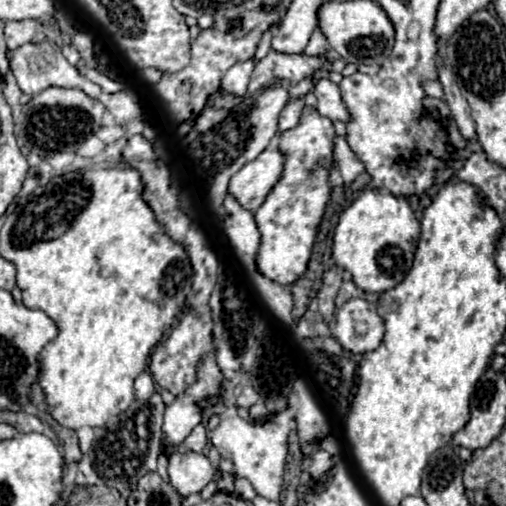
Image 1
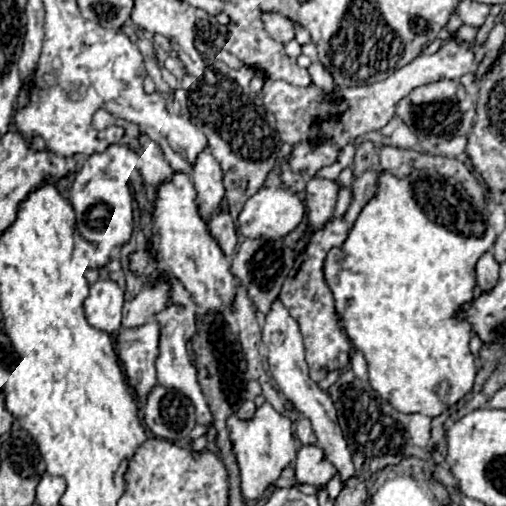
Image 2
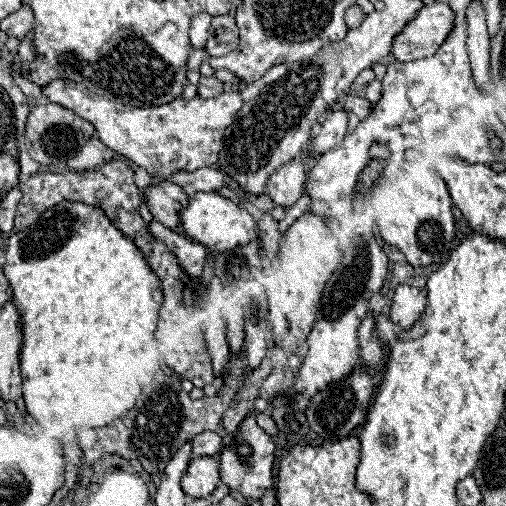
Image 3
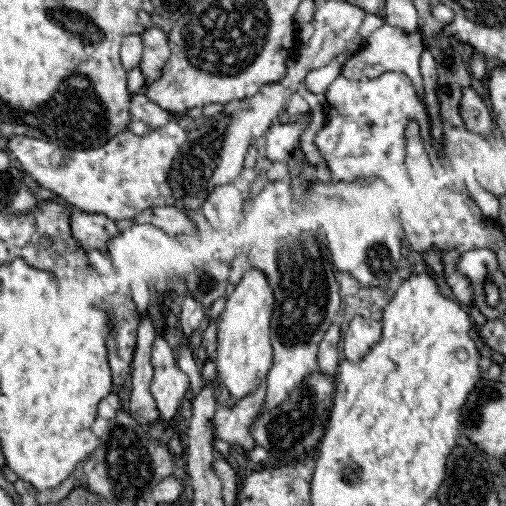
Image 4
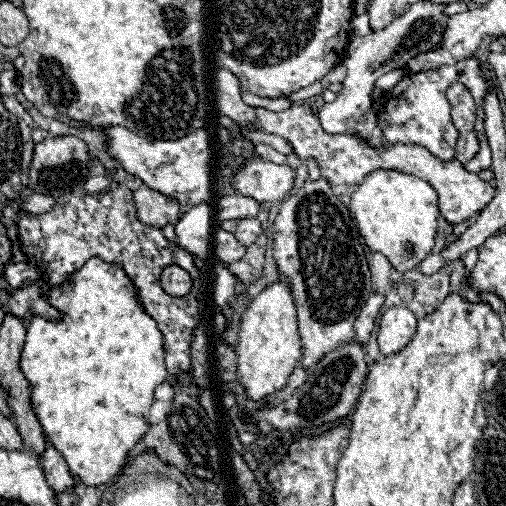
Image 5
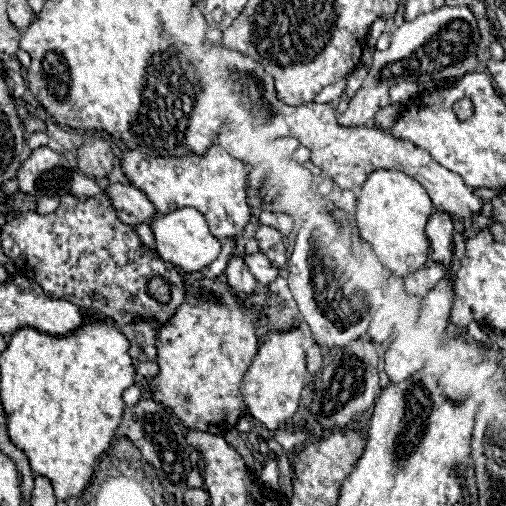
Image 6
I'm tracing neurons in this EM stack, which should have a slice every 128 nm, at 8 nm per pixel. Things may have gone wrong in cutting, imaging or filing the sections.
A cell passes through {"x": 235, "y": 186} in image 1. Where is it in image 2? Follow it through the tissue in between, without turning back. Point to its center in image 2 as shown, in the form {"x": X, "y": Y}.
{"x": 183, "y": 139}

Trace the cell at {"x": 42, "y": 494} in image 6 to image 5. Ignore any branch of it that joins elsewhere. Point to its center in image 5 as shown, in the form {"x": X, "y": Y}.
{"x": 57, "y": 477}

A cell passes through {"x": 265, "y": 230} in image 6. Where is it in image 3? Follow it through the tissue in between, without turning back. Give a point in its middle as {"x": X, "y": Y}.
{"x": 269, "y": 230}

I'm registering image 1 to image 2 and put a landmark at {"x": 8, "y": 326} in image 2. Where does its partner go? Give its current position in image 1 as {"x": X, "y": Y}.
{"x": 484, "y": 361}

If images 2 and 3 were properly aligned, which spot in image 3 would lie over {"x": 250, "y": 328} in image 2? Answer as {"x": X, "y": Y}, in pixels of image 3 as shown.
{"x": 262, "y": 333}

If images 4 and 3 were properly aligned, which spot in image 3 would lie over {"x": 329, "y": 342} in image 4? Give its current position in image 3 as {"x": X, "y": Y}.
{"x": 376, "y": 311}

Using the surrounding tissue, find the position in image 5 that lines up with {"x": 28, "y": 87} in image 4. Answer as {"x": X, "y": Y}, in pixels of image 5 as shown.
{"x": 103, "y": 71}

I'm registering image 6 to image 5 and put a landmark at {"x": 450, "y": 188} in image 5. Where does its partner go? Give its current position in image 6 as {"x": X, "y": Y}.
{"x": 449, "y": 201}

